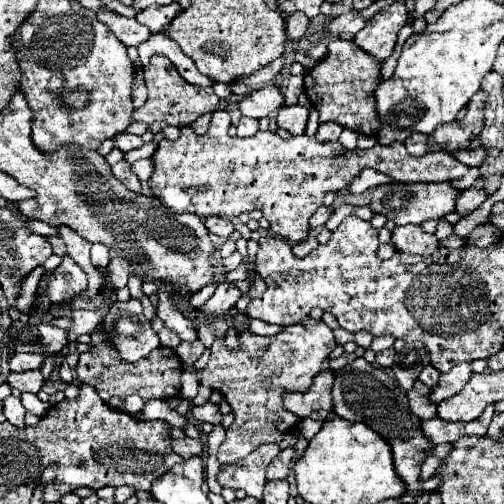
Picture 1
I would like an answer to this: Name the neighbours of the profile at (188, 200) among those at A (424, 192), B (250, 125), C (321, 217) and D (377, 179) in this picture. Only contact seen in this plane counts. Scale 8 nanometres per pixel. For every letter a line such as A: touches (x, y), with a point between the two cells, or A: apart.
A: touches (421, 182)
B: touches (248, 136)
C: touches (312, 214)
D: touches (372, 169)

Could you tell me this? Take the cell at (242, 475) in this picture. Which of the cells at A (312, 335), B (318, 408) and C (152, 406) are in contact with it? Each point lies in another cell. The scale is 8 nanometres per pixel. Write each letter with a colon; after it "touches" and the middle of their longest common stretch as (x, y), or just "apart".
A: touches (250, 452)
B: apart
C: apart

